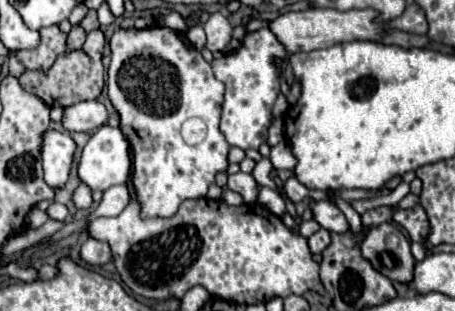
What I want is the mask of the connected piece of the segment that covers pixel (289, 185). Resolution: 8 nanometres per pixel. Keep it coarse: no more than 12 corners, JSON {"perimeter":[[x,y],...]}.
{"perimeter":[[296,176],[284,182],[284,192],[292,202],[306,197],[331,200],[328,193],[308,189]]}

